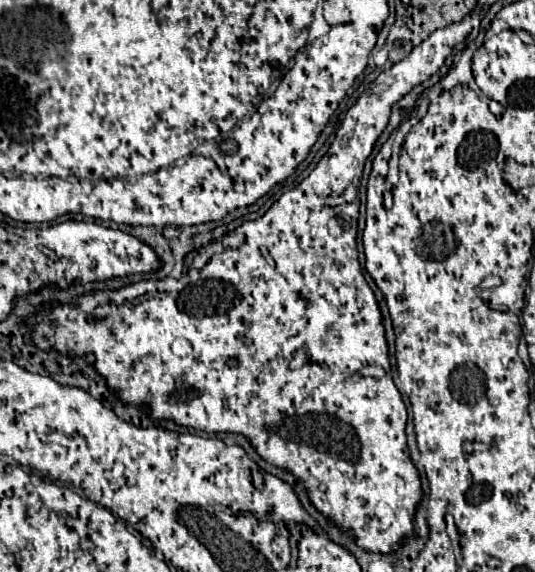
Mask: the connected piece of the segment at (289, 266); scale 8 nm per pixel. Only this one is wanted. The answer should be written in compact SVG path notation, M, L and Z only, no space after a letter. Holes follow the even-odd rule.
M461 21L459 23L451 23L443 29L435 29L421 45L417 45L405 61L395 63L391 69L383 71L371 85L369 89L357 99L357 103L347 111L345 121L341 123L341 127L335 133L335 141L331 143L329 151L323 155L323 159L317 163L317 167L311 171L311 175L307 179L303 179L295 189L287 191L277 203L273 203L273 207L259 217L257 221L249 221L243 223L237 229L237 237L245 237L241 245L237 247L229 247L219 255L213 255L209 259L209 263L201 269L187 269L183 273L181 279L161 279L161 281L139 281L127 287L121 287L119 291L107 291L109 295L109 303L105 307L95 308L93 314L77 315L75 321L69 321L68 316L72 310L71 305L49 305L49 323L43 323L43 319L39 317L39 313L31 319L31 337L33 341L41 347L41 349L57 349L63 355L85 355L85 353L93 353L97 357L97 371L107 379L109 389L121 397L123 403L131 403L131 405L145 405L149 407L149 415L153 419L173 419L179 425L185 427L193 427L205 433L215 433L215 431L231 431L231 433L243 433L253 447L257 449L257 453L269 461L275 467L287 469L291 471L295 477L299 477L305 487L307 493L313 501L313 505L327 515L341 531L353 531L355 541L359 547L367 549L367 551L375 551L375 553L389 553L393 549L397 549L397 543L401 537L411 535L413 531L413 515L415 509L421 501L421 483L419 483L419 473L415 469L415 465L411 463L411 457L407 453L407 439L405 439L405 423L407 423L407 411L405 411L405 403L395 387L395 383L391 381L389 375L389 357L387 357L387 339L385 339L385 329L383 329L383 315L379 311L377 299L371 291L371 287L367 285L363 273L361 273L361 265L358 261L357 250L357 217L359 217L359 199L357 195L347 195L345 191L361 177L363 173L363 165L367 161L367 157L373 151L373 145L377 141L377 137L383 133L383 129L387 127L389 115L391 115L391 105L397 103L401 97L405 97L413 87L411 85L419 85L423 81L427 81L431 75L435 75L439 71L439 65L445 63L447 55L453 51L453 47L457 43L461 43L467 35L471 33L471 29L461 29ZM337 215L345 215L345 225L349 225L347 229L343 229L341 235L331 235L329 233L329 221ZM175 339L187 339L191 343L191 353L185 357L179 357L171 351L171 343ZM305 349L305 363L299 369L291 369L291 359L293 353ZM231 357L237 359L237 365L231 361ZM237 377L255 377L255 385L219 385L219 383L229 383L235 381ZM321 483L329 483L327 489Z

